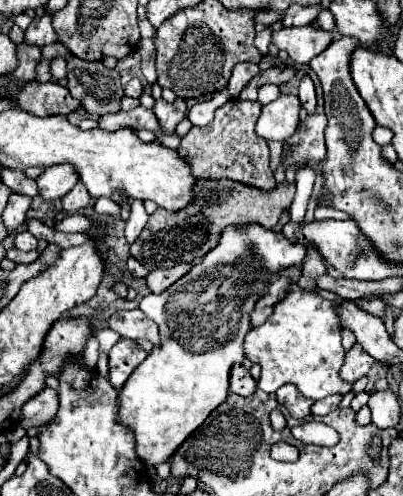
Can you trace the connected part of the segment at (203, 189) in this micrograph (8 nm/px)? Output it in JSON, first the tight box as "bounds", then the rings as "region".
{"bounds":[131,179,295,271],"region":[[[199,179],[195,185],[195,201],[181,211],[157,209],[137,241],[131,245],[131,255],[149,271],[169,269],[179,263],[193,263],[203,259],[221,239],[221,233],[229,225],[257,223],[265,229],[273,229],[285,209],[289,209],[295,195],[295,185],[281,183],[273,191],[259,191],[229,179]]]}

